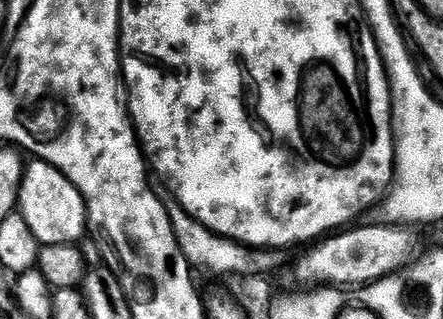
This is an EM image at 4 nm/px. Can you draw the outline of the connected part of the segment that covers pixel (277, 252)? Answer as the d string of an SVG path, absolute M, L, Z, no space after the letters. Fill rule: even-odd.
M151 178L150 188L156 193L160 205L168 213L172 221L172 229L176 233L176 241L184 253L184 257L189 261L191 268L202 271L211 271L214 275L227 277L230 275L258 275L270 277L273 271L278 270L286 261L287 252L282 249L267 249L264 247L245 247L243 243L233 243L231 239L226 239L223 235L218 235L210 231L203 223L192 218L187 211L182 208L180 201L170 192L169 187L163 179Z

